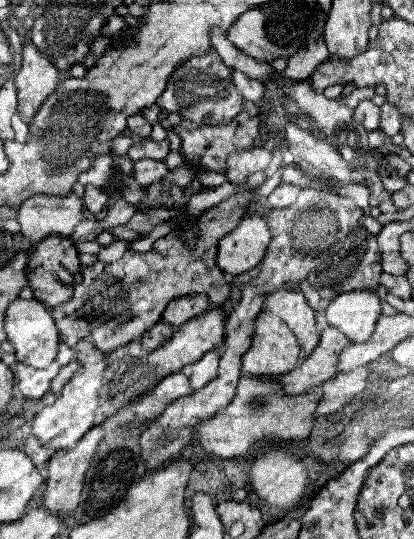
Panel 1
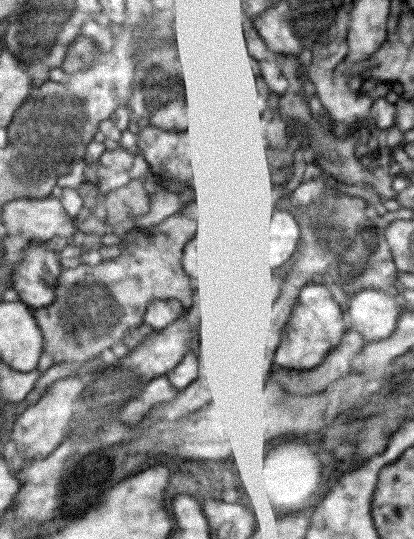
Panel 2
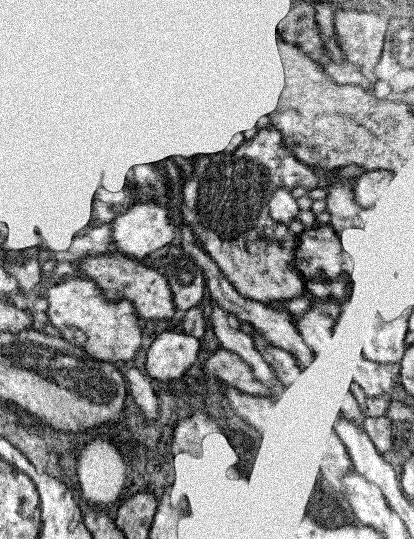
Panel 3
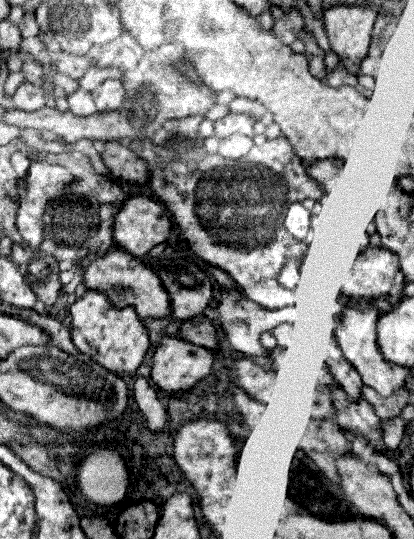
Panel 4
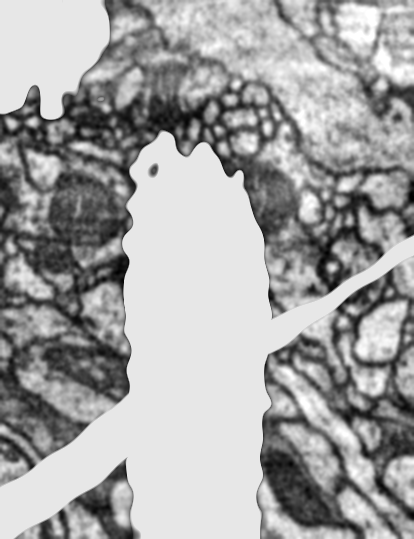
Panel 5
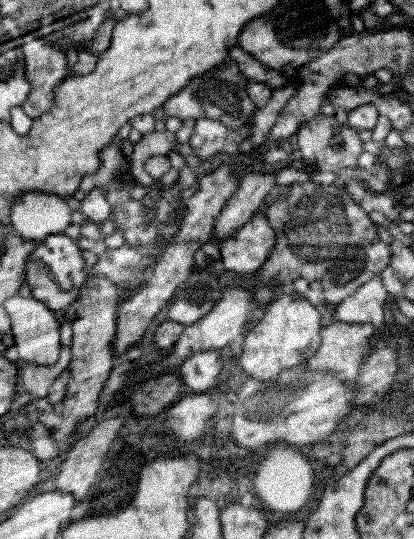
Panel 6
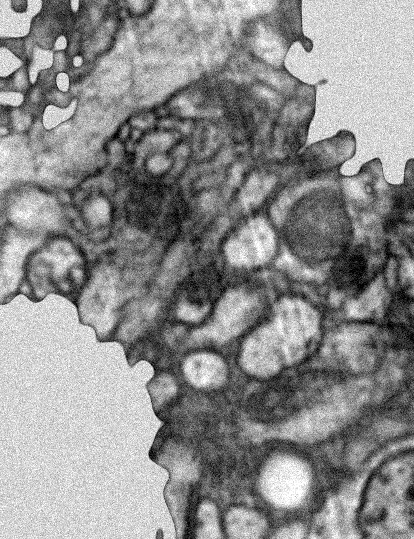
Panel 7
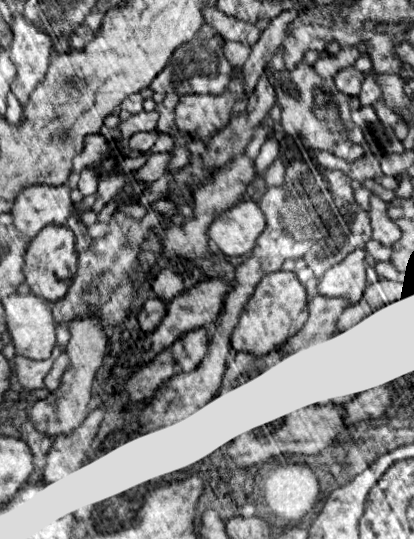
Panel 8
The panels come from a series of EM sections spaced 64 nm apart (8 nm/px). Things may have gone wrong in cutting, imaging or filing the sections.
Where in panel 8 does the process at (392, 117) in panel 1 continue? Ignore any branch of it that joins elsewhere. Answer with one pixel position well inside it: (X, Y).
(370, 92)

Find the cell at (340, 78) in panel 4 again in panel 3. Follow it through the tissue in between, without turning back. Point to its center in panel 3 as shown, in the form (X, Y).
(344, 74)

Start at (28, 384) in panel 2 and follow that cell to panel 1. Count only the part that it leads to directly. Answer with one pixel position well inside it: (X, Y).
(34, 383)

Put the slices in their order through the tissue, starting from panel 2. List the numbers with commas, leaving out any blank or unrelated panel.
2, 1, 8, 6, 7, 5, 3, 4

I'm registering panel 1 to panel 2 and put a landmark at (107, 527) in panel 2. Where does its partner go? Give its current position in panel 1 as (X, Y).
(130, 523)

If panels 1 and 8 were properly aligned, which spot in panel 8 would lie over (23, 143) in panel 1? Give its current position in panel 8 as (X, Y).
(16, 129)

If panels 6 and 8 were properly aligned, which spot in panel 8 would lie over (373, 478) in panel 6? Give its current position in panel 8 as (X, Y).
(377, 486)

